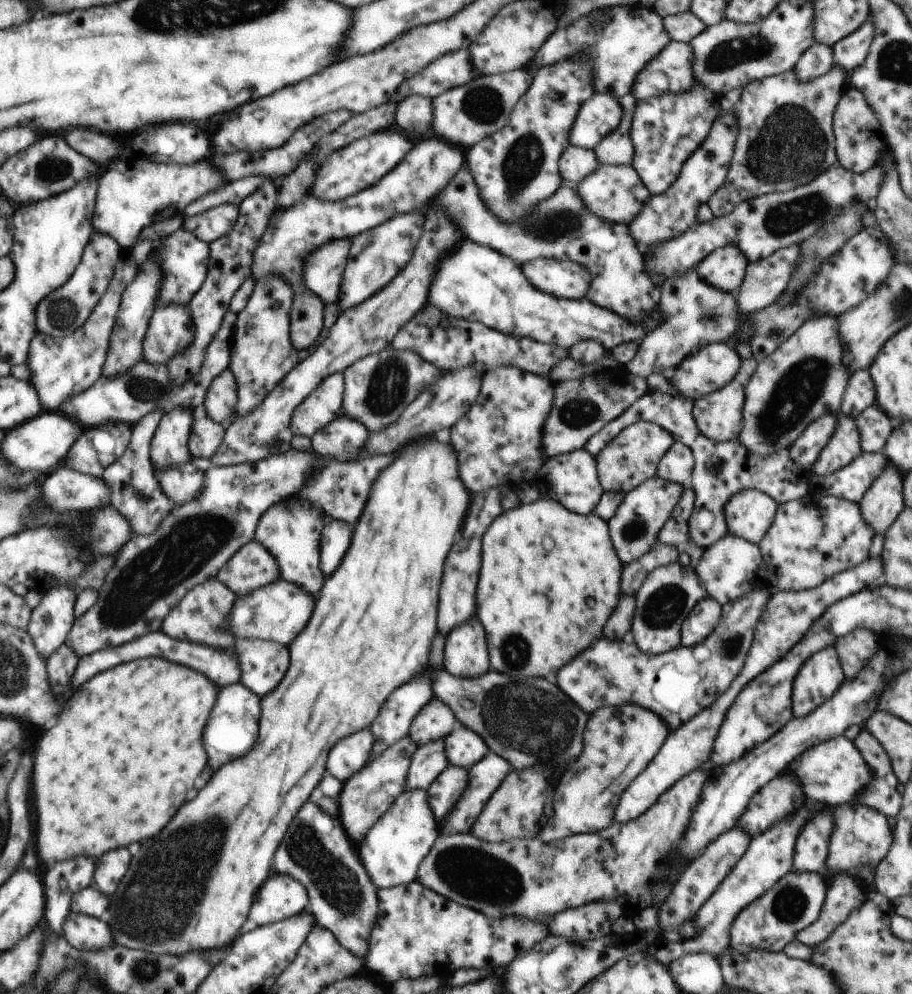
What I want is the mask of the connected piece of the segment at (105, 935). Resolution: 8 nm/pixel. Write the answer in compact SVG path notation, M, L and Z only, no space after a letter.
M71 912L69 919L62 926L63 938L76 950L102 950L114 945L112 929L106 922L94 916Z

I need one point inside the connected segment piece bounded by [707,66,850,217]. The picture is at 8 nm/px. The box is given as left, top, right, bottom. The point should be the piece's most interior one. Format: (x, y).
(785, 139)

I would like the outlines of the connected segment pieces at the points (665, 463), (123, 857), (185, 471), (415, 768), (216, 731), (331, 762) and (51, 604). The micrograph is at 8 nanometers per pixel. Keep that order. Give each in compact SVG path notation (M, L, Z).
M674 441L658 464L657 476L667 482L689 487L693 471L692 450L682 442Z
M118 848L110 852L110 856L102 856L102 860L98 860L96 864L93 886L106 897L112 897L128 866L130 866L128 848Z
M191 462L168 466L162 472L155 470L155 475L162 492L178 506L194 500L200 494L205 480L205 472L196 468Z
M444 738L419 746L406 774L406 790L428 790L449 766L444 754Z
M240 682L222 688L222 696L218 696L218 708L214 708L214 720L210 720L210 728L206 728L206 752L210 752L210 768L202 772L208 780L220 766L230 760L246 756L258 738L258 720L260 720L260 698Z
M371 730L356 732L336 744L328 756L328 770L342 783L346 783L368 764L374 736Z
M56 584L52 588L44 590L41 594L42 598L38 606L30 612L30 623L26 632L30 633L30 638L32 638L38 654L44 660L48 660L54 652L60 650L62 644L66 641L66 636L70 633L70 628L73 628L78 601L76 594L74 594L74 588L68 588L66 584Z

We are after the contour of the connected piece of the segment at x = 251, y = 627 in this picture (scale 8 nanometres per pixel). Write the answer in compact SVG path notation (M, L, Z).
M278 579L270 585L258 588L247 596L236 596L234 607L228 614L228 632L235 640L276 640L290 646L298 632L302 632L312 616L314 598L286 580Z

